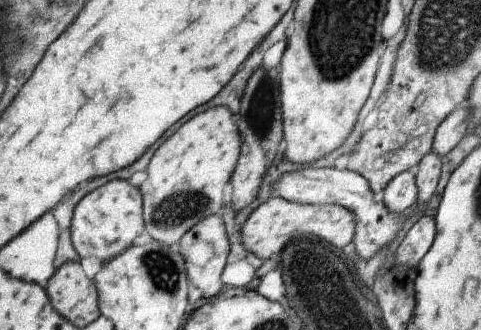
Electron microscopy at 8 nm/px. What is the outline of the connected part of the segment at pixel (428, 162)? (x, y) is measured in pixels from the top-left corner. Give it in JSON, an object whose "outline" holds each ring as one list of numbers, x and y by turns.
{"outline":[[435,153,426,154,415,167,415,182,418,188,418,197,416,204,421,208,433,198,437,184,439,184,439,176,441,174,442,156]]}

